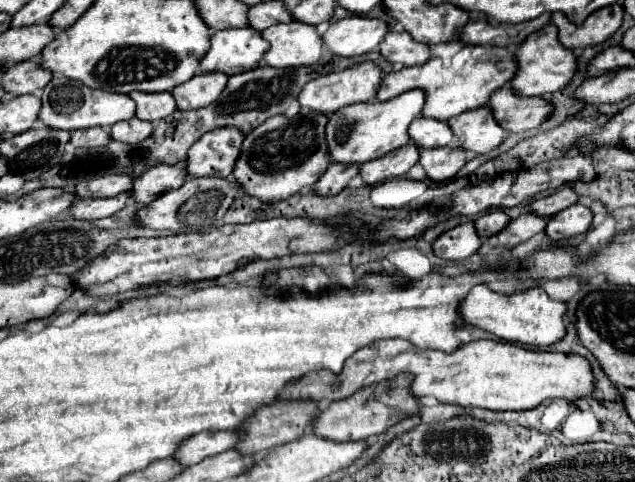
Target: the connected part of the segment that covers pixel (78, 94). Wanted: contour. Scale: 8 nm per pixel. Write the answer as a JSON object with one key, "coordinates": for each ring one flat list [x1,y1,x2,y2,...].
{"coordinates":[[54,74,50,84,42,90,42,112,40,120,48,128,58,130,78,130,78,128,92,128,92,126,112,126,120,120,130,120,136,114,134,100,126,94,116,92,102,92,96,88,86,88,80,80,70,80,62,74]]}

